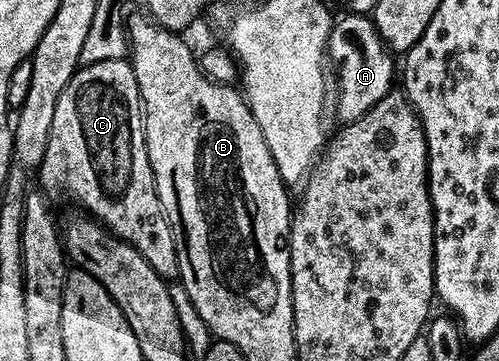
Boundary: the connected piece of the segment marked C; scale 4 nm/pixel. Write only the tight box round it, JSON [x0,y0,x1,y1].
[38,60,180,279]

